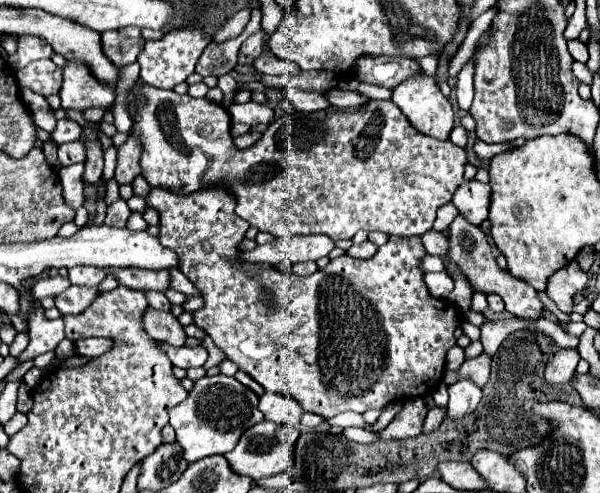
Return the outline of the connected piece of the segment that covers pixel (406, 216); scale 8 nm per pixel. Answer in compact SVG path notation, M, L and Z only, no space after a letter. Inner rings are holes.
M139 81L127 93L127 109L135 123L133 131L143 145L143 177L153 189L189 195L211 185L227 187L227 191L235 195L235 213L251 227L271 233L273 237L317 233L339 241L351 239L361 229L395 237L421 237L431 229L437 209L453 199L467 165L465 149L415 131L391 101L369 101L357 109L329 107L315 113L289 113L269 123L263 137L247 149L235 147L229 133L231 117L213 101L147 87L147 83Z

